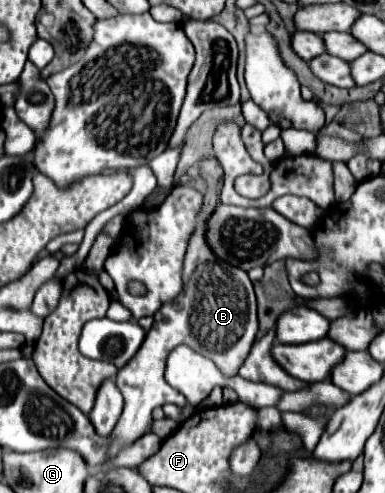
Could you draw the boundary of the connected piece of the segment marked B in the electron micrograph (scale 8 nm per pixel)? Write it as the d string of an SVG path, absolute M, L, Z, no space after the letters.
M208 156L200 160L200 178L206 182L206 194L200 214L196 218L196 228L192 232L184 256L182 290L172 302L162 304L162 308L154 314L154 324L146 332L140 352L116 376L116 384L124 396L124 412L118 426L112 432L114 442L110 454L118 452L118 448L126 444L132 444L150 430L152 408L164 406L168 402L180 408L186 406L185 397L176 394L176 390L164 380L166 358L176 346L186 344L190 348L196 348L200 354L210 356L210 360L222 372L234 376L238 374L242 360L246 360L254 344L258 332L258 318L256 318L256 296L252 282L244 270L224 264L220 258L216 258L216 254L206 242L206 220L210 218L210 214L214 214L214 208L220 204L216 184L222 178L222 174L224 172L218 160Z

